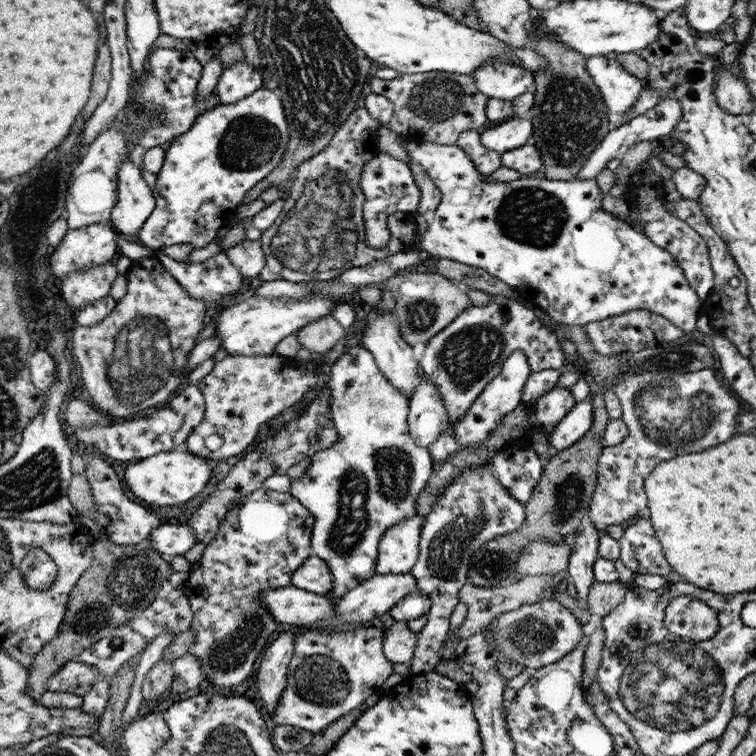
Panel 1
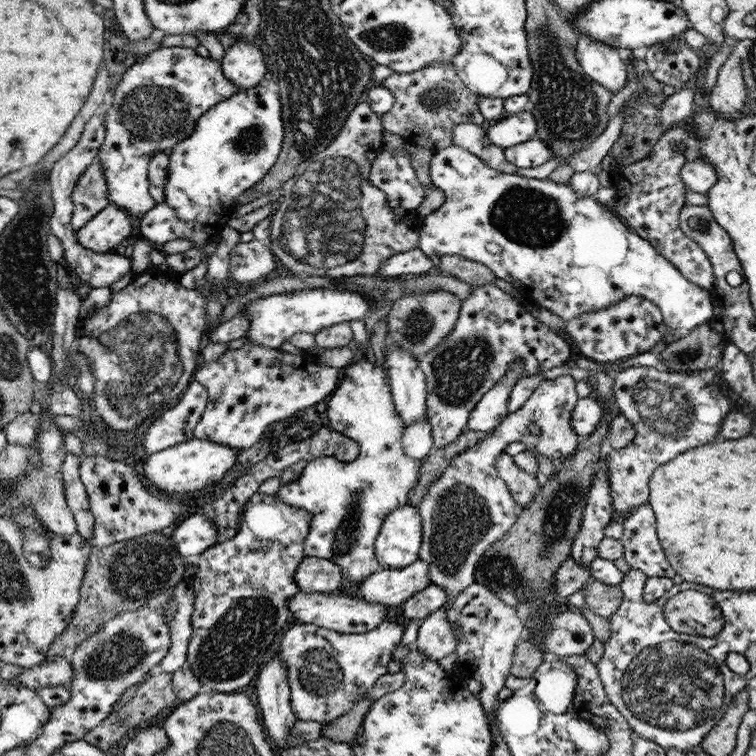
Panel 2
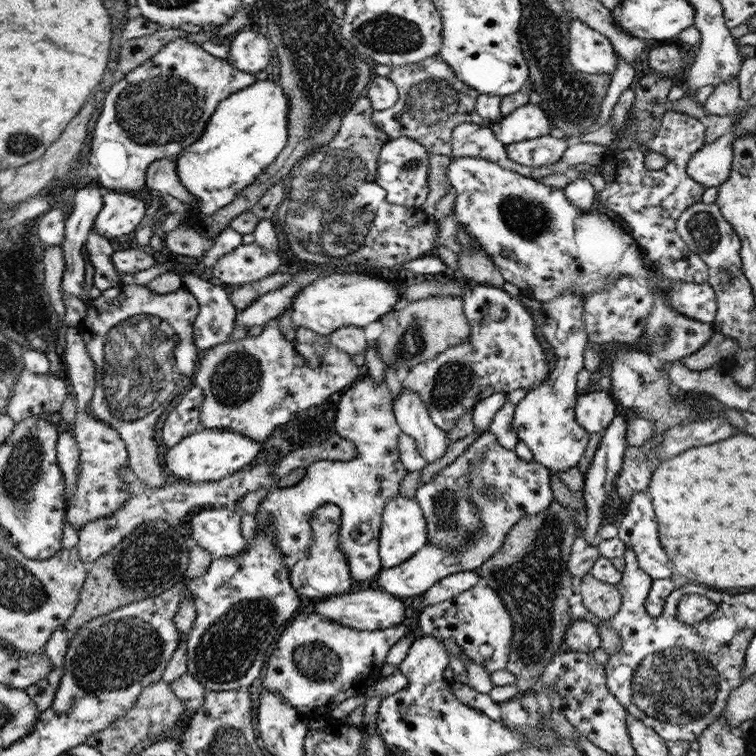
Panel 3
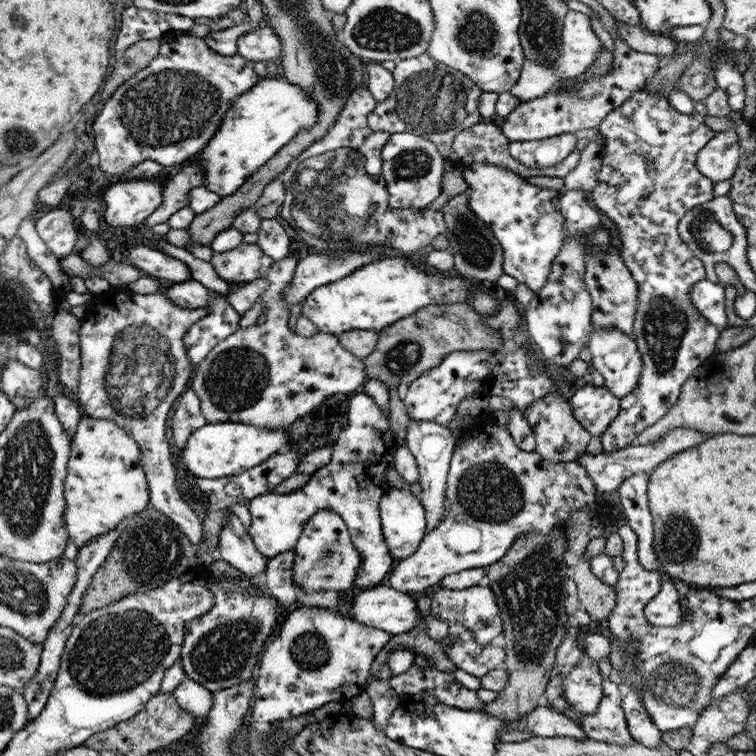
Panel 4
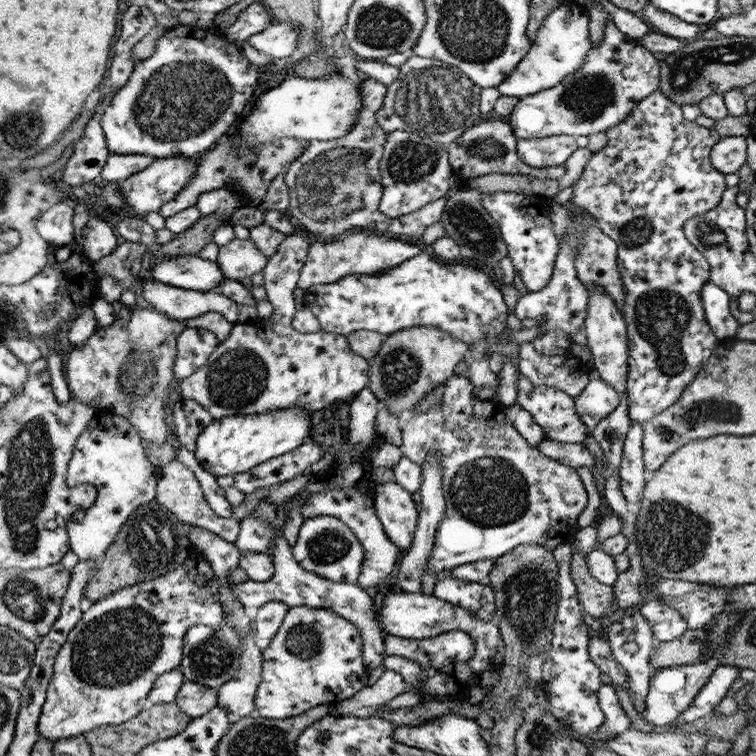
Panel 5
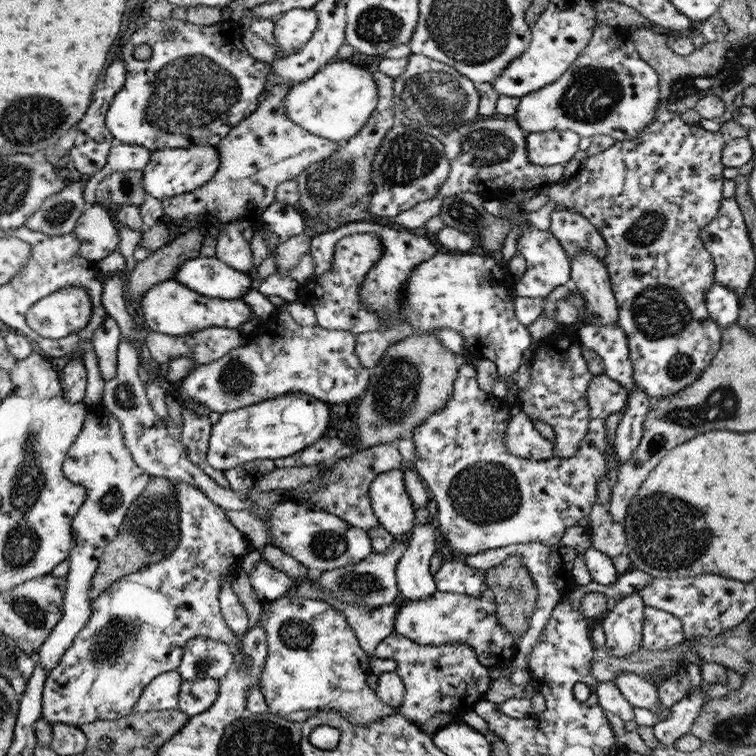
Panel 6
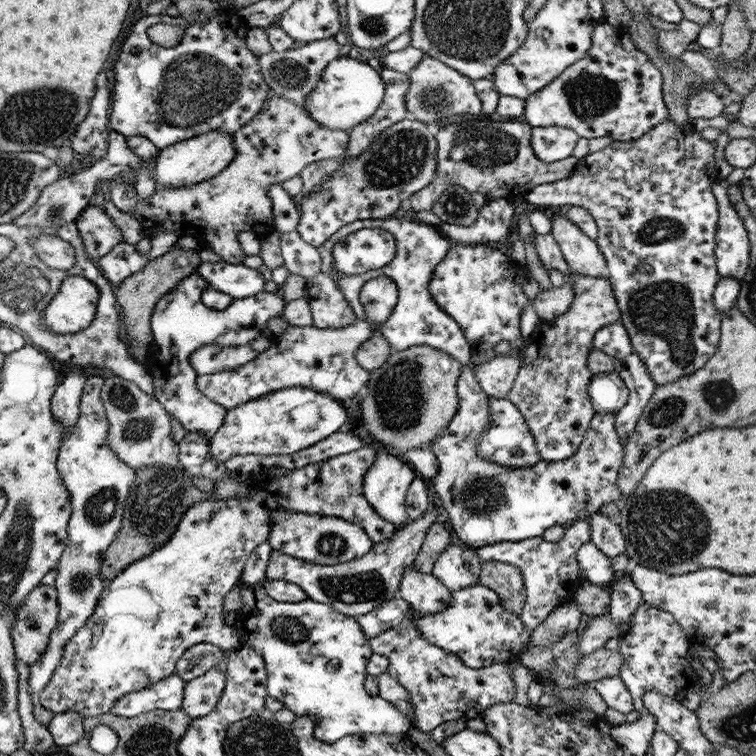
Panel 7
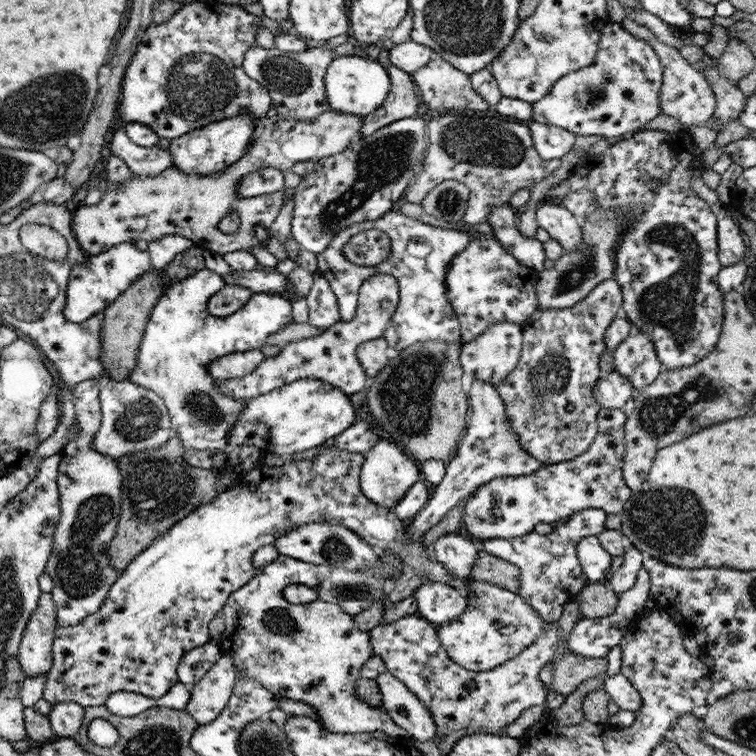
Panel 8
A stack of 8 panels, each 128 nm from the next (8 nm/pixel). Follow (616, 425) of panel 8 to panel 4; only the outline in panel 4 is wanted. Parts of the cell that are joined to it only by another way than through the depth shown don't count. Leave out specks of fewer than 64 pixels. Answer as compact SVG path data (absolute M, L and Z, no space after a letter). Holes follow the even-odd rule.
M483 411L479 415L457 414L445 427L455 438L445 490L450 507L437 528L426 533L416 552L397 561L393 566L386 586L398 592L426 592L449 574L469 568L487 568L498 562L512 543L522 535L559 530L566 536L566 521L571 517L571 512L586 508L595 501L597 495L595 482L584 465L578 461L552 463L544 460L535 451L526 452L520 449L514 444L508 427L492 422L489 411Z

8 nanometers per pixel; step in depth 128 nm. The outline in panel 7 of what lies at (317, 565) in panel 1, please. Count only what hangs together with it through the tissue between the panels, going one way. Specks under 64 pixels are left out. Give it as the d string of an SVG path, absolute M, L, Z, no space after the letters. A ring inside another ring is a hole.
M278 509L273 516L268 544L288 556L317 565L332 566L360 558L373 547L373 540L357 524L335 517Z

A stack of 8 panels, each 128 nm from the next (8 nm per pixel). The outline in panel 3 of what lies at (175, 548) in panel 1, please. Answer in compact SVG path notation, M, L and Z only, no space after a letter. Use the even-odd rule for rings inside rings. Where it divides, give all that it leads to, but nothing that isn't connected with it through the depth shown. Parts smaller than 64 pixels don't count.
M260 489L249 492L243 496L243 499L236 503L236 507L228 506L220 509L201 509L197 515L194 515L190 521L190 534L192 540L198 546L203 546L214 557L235 557L239 555L248 544L240 532L241 516L245 514L255 515L259 504L266 498L269 492L266 489Z

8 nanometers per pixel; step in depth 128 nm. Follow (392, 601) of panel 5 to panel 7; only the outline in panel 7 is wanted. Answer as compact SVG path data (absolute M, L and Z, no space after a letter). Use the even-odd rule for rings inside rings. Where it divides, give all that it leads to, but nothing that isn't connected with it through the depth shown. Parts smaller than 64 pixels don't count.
M471 585L469 588L451 591L449 607L442 612L422 615L410 614L411 620L424 640L443 648L473 669L484 668L496 663L519 660L530 640L530 632L518 614L506 610L501 605L497 592L485 585Z

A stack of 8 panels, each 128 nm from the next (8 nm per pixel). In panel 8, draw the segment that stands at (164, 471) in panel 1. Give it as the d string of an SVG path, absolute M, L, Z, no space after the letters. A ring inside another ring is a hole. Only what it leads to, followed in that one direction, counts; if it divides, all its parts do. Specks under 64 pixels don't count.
M301 379L277 388L268 395L262 395L255 399L249 399L245 404L245 410L241 412L240 420L232 428L229 448L252 445L263 455L274 453L281 455L284 460L294 453L306 452L312 448L326 444L329 439L334 439L359 420L356 410L350 402L349 395L336 387L318 379Z

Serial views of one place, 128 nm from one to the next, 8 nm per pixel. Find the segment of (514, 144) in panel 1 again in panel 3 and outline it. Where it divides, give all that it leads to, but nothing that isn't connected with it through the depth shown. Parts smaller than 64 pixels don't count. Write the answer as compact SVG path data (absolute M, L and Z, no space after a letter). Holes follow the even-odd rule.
M533 99L510 114L501 116L491 129L496 138L507 145L552 134L552 128L549 116Z

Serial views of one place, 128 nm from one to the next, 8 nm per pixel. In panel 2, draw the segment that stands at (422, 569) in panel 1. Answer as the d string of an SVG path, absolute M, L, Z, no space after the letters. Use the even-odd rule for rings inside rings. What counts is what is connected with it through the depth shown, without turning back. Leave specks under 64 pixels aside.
M560 376L554 380L544 380L529 396L529 399L516 412L508 413L505 419L496 426L490 435L473 445L468 451L457 454L448 468L439 476L428 489L418 509L422 523L422 542L419 550L419 559L427 564L430 583L442 587L447 592L446 602L420 621L415 647L432 660L442 660L444 656L452 654L457 649L457 640L454 637L451 624L448 622L447 612L453 605L455 598L474 582L475 566L484 554L497 540L500 540L518 520L520 507L515 503L510 489L504 484L499 470L496 468L497 456L512 442L522 442L530 453L538 453L551 458L556 471L559 471L561 462L573 455L580 444L581 438L574 433L570 426L573 408L579 396L575 386L577 382L572 376Z

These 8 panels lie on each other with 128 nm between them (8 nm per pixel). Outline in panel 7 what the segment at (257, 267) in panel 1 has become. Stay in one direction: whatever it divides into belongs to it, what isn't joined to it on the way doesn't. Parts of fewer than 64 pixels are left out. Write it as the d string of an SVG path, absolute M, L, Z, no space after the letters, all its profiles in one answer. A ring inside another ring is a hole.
M278 93L270 98L268 108L233 136L237 156L220 175L180 188L158 184L157 192L143 202L138 199L136 208L126 212L140 222L148 238L163 232L202 238L221 260L240 265L246 256L242 232L254 232L263 238L277 227L269 188L299 175L313 162L344 157L349 145L348 131L321 126L303 108L286 98L282 100Z

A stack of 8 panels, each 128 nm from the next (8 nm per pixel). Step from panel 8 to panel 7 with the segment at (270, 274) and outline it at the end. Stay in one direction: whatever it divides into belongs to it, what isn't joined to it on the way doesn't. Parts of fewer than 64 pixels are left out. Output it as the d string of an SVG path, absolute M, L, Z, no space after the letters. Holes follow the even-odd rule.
M226 261L203 262L197 266L195 273L208 280L210 288L236 299L246 299L264 290L264 278L260 270L243 264L235 265Z

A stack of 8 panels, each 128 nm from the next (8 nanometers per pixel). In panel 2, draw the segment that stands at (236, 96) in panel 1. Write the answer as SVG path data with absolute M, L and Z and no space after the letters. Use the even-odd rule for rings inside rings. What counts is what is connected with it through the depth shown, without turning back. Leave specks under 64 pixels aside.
M239 37L238 41L225 51L220 63L226 77L242 90L261 84L266 74L264 55L258 44Z

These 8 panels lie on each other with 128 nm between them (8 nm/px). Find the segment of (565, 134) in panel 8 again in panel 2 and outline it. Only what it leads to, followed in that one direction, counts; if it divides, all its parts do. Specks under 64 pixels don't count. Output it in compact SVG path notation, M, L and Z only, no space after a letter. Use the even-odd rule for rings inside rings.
M536 138L522 144L515 144L504 149L504 152L506 160L513 162L520 171L540 166L553 156L546 143Z

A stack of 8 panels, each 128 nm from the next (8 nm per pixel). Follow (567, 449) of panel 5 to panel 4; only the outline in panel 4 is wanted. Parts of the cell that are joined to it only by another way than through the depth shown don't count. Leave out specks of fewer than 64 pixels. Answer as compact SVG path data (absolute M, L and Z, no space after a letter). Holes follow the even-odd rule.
M678 427L675 429L668 432L666 436L662 436L662 440L658 440L656 444L650 444L650 446L633 443L627 448L612 453L588 454L585 452L580 458L574 461L578 461L581 465L584 465L584 468L589 472L590 478L595 482L595 487L598 491L612 492L613 490L617 490L620 484L629 476L639 474L639 472L651 472L662 462L674 456L674 454L692 448L692 446L696 446L702 440L708 438L705 432L696 432L690 427Z

